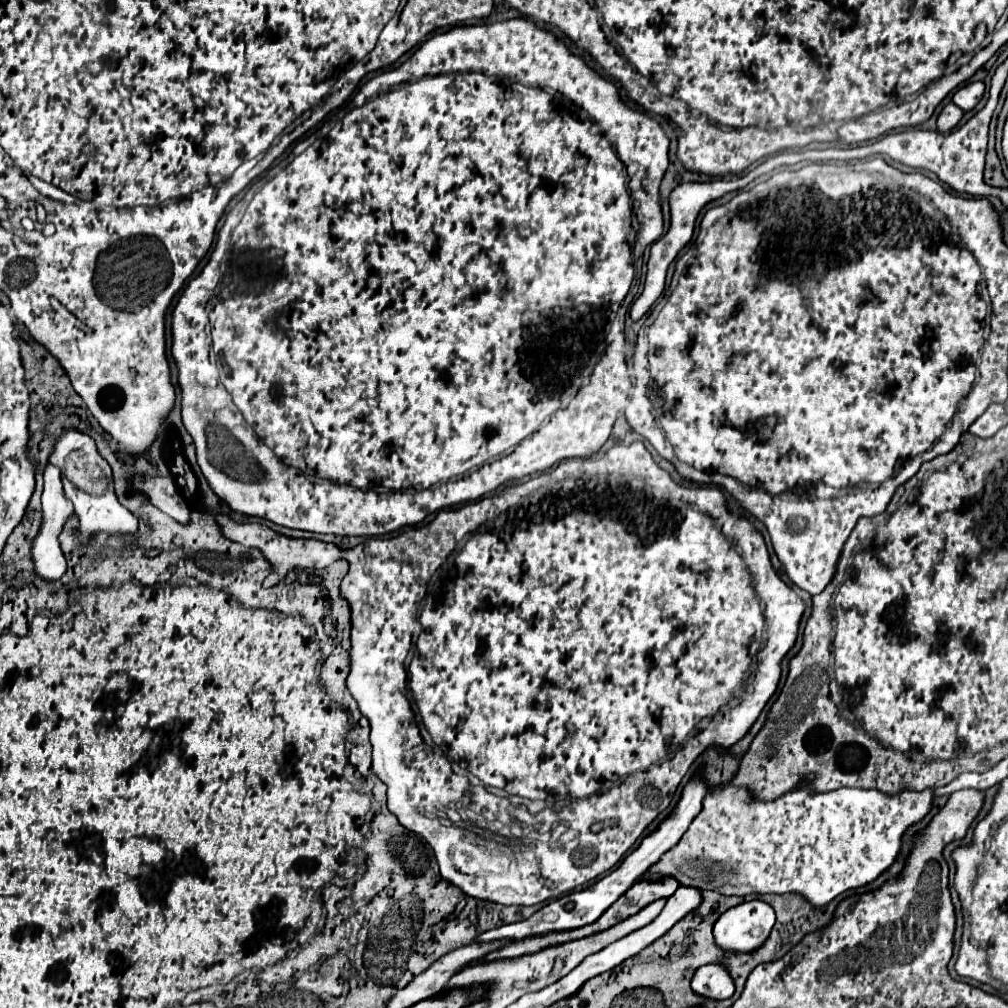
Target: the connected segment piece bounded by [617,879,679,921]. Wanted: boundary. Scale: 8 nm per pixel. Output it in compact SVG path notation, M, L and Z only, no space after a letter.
M665 879L659 883L637 883L627 893L623 893L617 901L617 921L629 915L639 913L643 907L657 899L667 899L677 891L679 883L673 879Z

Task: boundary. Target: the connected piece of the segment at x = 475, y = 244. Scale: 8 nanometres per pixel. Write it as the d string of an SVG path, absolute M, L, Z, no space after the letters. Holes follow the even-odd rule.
M519 17L519 19L509 19L509 21L497 21L497 23L487 23L487 25L469 25L469 27L455 27L455 29L451 29L451 31L447 31L447 33L441 33L441 35L433 35L433 37L431 37L431 39L427 39L427 41L425 41L425 43L423 43L423 45L421 45L421 47L419 47L419 49L417 49L417 51L415 51L415 53L413 53L413 55L411 55L411 57L409 57L409 59L407 59L407 61L405 61L405 63L403 63L403 65L401 65L401 67L397 67L397 69L391 69L391 71L385 71L385 73L381 73L381 75L377 75L377 77L373 77L373 79L371 79L371 81L369 81L369 83L367 83L367 85L363 85L363 87L361 87L361 89L359 89L359 93L357 93L357 95L355 95L355 96L354 96L354 97L353 97L353 99L352 99L352 100L351 100L351 102L350 102L350 105L348 105L348 107L346 107L346 108L344 108L344 107L343 107L343 110L341 110L341 114L343 114L343 115L341 115L341 119L339 119L339 121L337 121L337 123L335 123L335 127L333 127L333 129L331 129L331 131L329 131L329 133L327 133L327 135L325 135L325 137L323 137L323 139L317 139L317 141L315 141L315 143L313 143L313 145L311 145L311 147L309 147L309 149L307 149L307 151L303 151L303 153L301 153L301 155L297 155L297 157L295 157L295 159L293 159L293 161L291 161L291 163L289 163L289 165L287 165L287 167L285 167L285 169L283 169L283 171L281 171L281 173L279 173L279 175L277 175L277 177L273 177L273 179L271 179L271 181L269 181L269 183L267 183L267 185L265 185L265 187L263 187L263 189L261 189L261 191L259 191L259 193L257 193L257 195L255 195L255 197L253 197L253 201L251 201L251 203L249 203L249 207L247 207L247 211L245 211L245 215L243 215L243 219L241 219L241 223L239 223L239 225L237 225L237 227L235 227L235 231L233 231L233 239L231 239L231 249L229 249L229 259L227 259L227 271L225 271L225 273L223 273L223 277L221 277L221 279L217 279L217 275L219 275L219 269L205 269L205 267L203 267L203 271L201 271L201 273L199 273L199 275L197 275L197 277L193 277L193 279L191 279L191 281L189 281L189 283L187 283L187 287L185 287L185 289L183 289L183 293L181 293L181 295L179 295L179 299L177 299L177 303L175 303L175 307L173 307L173 311L171 311L171 335L173 335L173 343L171 343L171 357L173 357L173 361L175 361L175 365L177 365L177 383L179 383L179 387L181 387L181 419L183 419L183 425L185 425L185 429L187 429L187 431L189 431L189 435L193 435L193 443L195 443L195 447L197 447L197 463L199 463L199 467L201 467L201 473L203 473L203 475L205 475L205 479L207 479L207 483L209 483L209 487L211 487L211 489L213 489L213 491L215 491L215 495L217 495L217 497L219 497L219 499L221 499L221 501L225 501L225 503L227 503L227 505L229 505L229 507L231 507L231 511L235 511L235 513L241 513L241 515L249 515L249 517L261 517L261 519L267 519L267 521L271 521L271 523L277 523L277 525L281 525L281 527L289 527L289 529L301 529L301 531L309 531L309 533L323 533L323 535L325 535L325 533L331 533L331 535L339 535L339 537L373 537L373 535L387 535L387 533L393 533L393 531L399 531L399 529L401 529L401 527L407 527L407 525L417 525L417 523L421 523L421 521L425 521L425 517L427 517L427 515L431 515L431 513L435 513L435 511L439 511L439 509L445 509L445 507L451 507L451 505L461 505L461 503L467 503L467 501L477 501L477 499L481 499L481 497L485 497L485 495L487 495L487 493L491 493L491 491L495 491L495 489L497 489L497 487L499 487L499 485L505 485L505 483L509 483L509 481L515 481L515 479L523 479L523 477L527 477L527 475L531 475L531 473L539 473L539 471L545 471L545 469L549 469L549 467L553 467L553 465L555 465L555 463L559 463L559 461L561 461L561 459L571 459L571 457L587 457L587 453L589 453L589 455L593 455L593 453L597 453L597 451L599 451L599 449L601 449L601 445L603 445L603 443L605 443L605 441L607 441L607 437L609 437L609 435L611 435L611 429L613 429L613 423L615 423L615 415L617 415L617 411L619 411L619 409L621 409L621 407L623 407L623 403L626 403L626 401L627 401L627 398L628 398L628 396L629 396L629 394L630 394L630 391L631 391L631 379L629 379L629 373L627 373L627 365L625 365L625 337L623 337L623 333L621 333L621 335L617 335L617 337L615 337L615 339L613 339L613 341L611 341L611 343L609 343L609 345L607 345L607 341L605 341L605 337L607 337L607 333L609 333L609 327L611 327L611 323L613 323L613 319L615 319L615 313L617 313L617 309L619 309L619 305L621 305L621 301L623 301L623 299L625 299L625 295L627 295L627 291L629 291L629 287L631 287L631 281L633 281L633 275L635 275L635 269L633 269L633 245L635 245L635 241L637 241L637 233L635 233L635 229L633 229L633 213L635 213L635 217L637 217L637 223L639 223L639 225L641 225L641 233L638 233L638 237L639 237L639 238L638 238L638 242L639 242L639 243L641 243L641 245L643 245L643 247L647 247L647 245L651 245L651 243L653 243L653 241L657 241L657 239L659 239L659 237L661 237L661 235L663 235L663 215L661 215L661 205L659 205L659 183L661 183L661 179L663 179L663 175L665 175L665 169L667 169L667 165L669 165L669 157L667 157L667 153L669 153L669 137L667 137L667 135L665 135L665 131L663 131L663 129L661 129L661 125L659 125L659 123L657 123L657 121L655 121L655 119L651 119L651 117L649 117L649 115L645 115L645 113L641 113L641 111L637 111L637 109L631 109L631 107L629 107L629 105L625 105L625 103L623 103L623 99L621 99L621 95L619 95L619 93L617 93L617 87L615 87L615 85L613 85L613 83L611 83L611 81L607 81L607 79L603 79L603 77L601 77L601 75L599 75L599 73L597 73L597 71L593 71L593 69L591 69L591 67L589 67L589 65L587 65L587 63L585 63L585 61L583 61L583 59L581 59L581 57L577 57L577 55L573 55L573 53L571 53L571 51L569 51L569 49L567 49L567 47L565 47L565 43L563 43L563 41L559 41L559 39L557 39L557 37L555 37L555 35L553 35L553 33L551 33L551 31L547 31L547 29L541 29L541 27L539 27L539 25L535 25L535 23L531 23L531 21L525 21L525 19L523 19L523 17ZM513 95L515 95L515 97L517 97L517 99L519 99L519 103L521 103L521 111L511 111L511 99L513 99ZM211 349L213 349L213 351L215 351L215 355L219 355L219 361L221 361L221 381L219 381L219 371L217 371L217 367L215 367L215 365L213 365L213 363L211 363L211 361L209 361L209 351L211 351ZM577 373L591 373L591 375L589 375L589 377L587 377L587 381L583 381L583 387L579 387L579 391L577 391L577 393L575 393L575 397L573 397L573 399L569 399L569 395L565 395L565 397L563 397L563 393L565 393L565 389L571 389L571 385L573 385L573 381L577 381ZM505 447L513 447L513 451L509 451L509 453L505 453ZM471 467L481 467L481 469L477 469L477 471L475 471L475 473L471 473L471 475L469 475L469 477L461 477L461 479L457 479L457 481L445 481L445 479L451 479L451 477L457 477L457 475L463 475L463 473L467 473L467 471L469 471L469 469L471 469ZM375 485L383 485L383 487L387 487L387 489L407 489L407 487L413 487L413 489L421 489L421 491L385 491L385 493L377 493L377 491L373 491L373 489L369 489L369 491L361 491L361 489L355 489L355 487L375 487Z

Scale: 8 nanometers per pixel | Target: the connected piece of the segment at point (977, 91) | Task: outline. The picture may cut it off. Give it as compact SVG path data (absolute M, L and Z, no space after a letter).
M975 81L975 83L967 83L963 85L961 89L955 91L953 95L953 103L957 107L961 107L963 111L971 111L983 97L983 91L985 91L985 85L981 81Z

